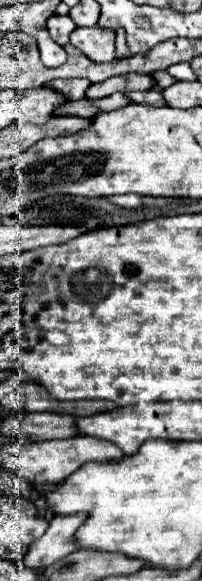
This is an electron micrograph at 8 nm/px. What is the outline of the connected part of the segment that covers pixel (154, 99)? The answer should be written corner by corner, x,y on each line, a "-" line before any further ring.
159,88
147,90
147,92
127,92
127,96
137,104
149,104
149,106
165,106
165,98

